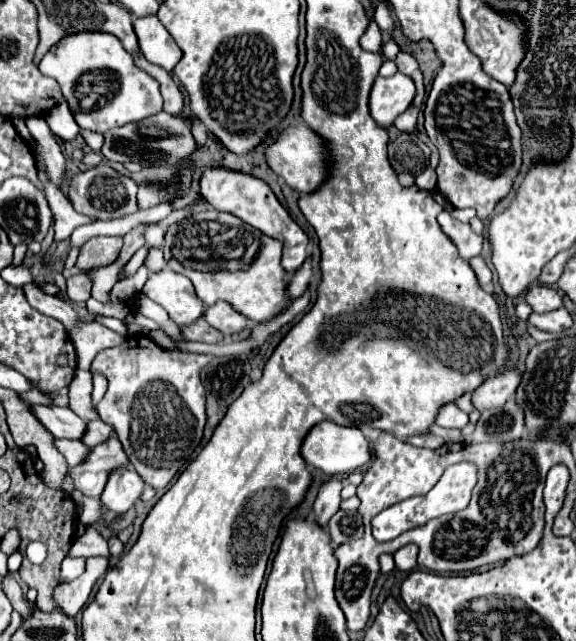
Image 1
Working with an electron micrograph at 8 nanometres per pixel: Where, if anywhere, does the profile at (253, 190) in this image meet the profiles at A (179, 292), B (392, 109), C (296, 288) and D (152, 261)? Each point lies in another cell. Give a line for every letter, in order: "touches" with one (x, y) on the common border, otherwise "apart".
A: apart
B: apart
C: touches (300, 265)
D: apart

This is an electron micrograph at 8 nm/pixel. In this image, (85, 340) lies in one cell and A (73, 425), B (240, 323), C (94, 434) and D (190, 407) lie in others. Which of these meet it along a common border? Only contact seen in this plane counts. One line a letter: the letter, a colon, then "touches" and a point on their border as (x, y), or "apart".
A: apart
B: apart
C: apart
D: touches (105, 348)

